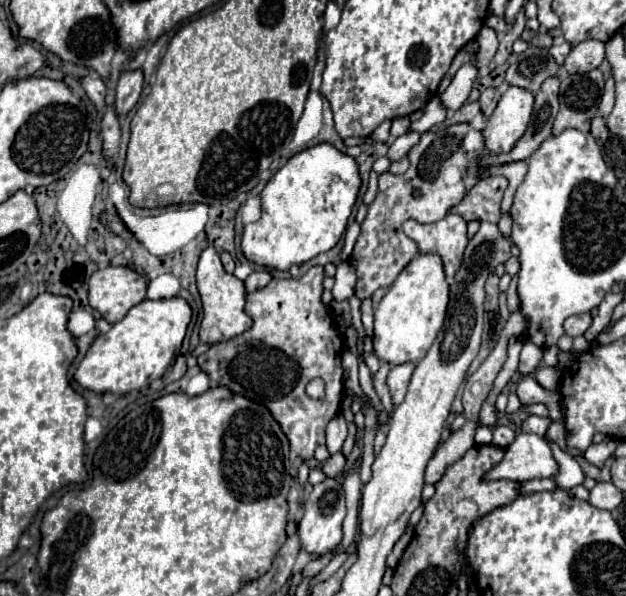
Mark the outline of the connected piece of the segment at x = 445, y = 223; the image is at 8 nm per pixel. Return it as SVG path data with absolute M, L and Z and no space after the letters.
M448 214L440 222L428 226L420 226L418 222L408 220L404 222L404 234L408 234L418 244L420 252L438 254L444 262L446 280L452 282L468 244L466 220L458 214Z

